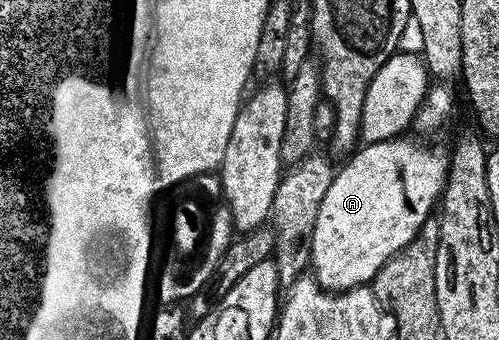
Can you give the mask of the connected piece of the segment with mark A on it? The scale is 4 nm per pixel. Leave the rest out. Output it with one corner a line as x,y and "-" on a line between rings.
400,135
390,141
364,144
364,149
356,148
346,158
347,166
336,172
329,191
325,191
325,199
321,199
321,211
317,211
317,227
313,227
310,264
313,276
322,289
341,293
345,289
357,289
371,283
382,265
410,244
421,231
422,224
432,216
447,185
451,158
446,148
443,150
439,145
423,146
421,142
410,141
409,138

